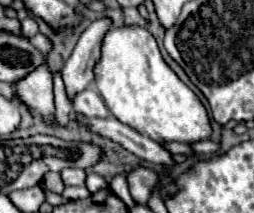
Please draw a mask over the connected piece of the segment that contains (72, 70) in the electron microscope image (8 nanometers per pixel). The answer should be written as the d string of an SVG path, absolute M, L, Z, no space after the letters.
M98 19L92 21L86 31L80 35L74 53L62 67L62 81L66 87L66 95L72 101L80 91L88 89L90 83L94 81L92 67L100 57L100 43L104 33L108 31L110 21L108 19Z

